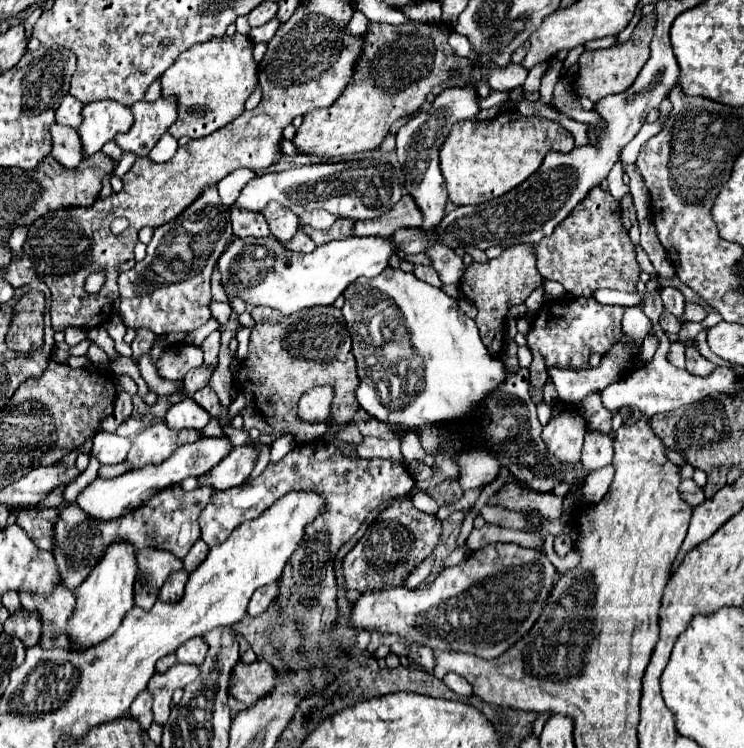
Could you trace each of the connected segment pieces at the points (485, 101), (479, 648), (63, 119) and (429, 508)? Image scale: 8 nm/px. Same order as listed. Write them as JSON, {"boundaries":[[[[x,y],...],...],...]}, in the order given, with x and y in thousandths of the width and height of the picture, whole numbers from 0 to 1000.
{"boundaries":[[[[660,122],[653,131],[647,131],[645,144],[657,146],[673,136],[681,135],[684,132],[684,123],[671,123]]],[[[657,727],[630,741],[620,754],[593,762],[593,767],[571,786],[550,789],[534,783],[523,789],[491,791],[474,810],[472,834],[477,842],[531,848],[547,858],[563,858],[585,869],[620,869],[652,882],[663,882],[700,856],[722,832],[730,805],[735,802],[735,791],[746,778],[746,765],[749,762],[735,743],[722,735],[700,733],[695,727]]],[[[90,126],[74,150],[74,163],[103,171],[109,166],[109,144],[112,139],[103,136],[103,131],[98,131],[95,126]]],[[[562,658],[552,666],[555,675],[565,683],[574,687],[585,689],[590,680],[590,676],[585,668],[573,658]]]]}

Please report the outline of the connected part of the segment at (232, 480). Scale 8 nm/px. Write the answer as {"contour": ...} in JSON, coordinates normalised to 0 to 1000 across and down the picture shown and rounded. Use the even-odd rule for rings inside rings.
{"contour":[[[340,596],[313,599],[310,610],[305,610],[286,628],[281,628],[281,634],[267,639],[267,650],[281,647],[286,655],[308,655],[313,650],[324,650],[335,639],[343,623],[343,612],[345,604]]]}

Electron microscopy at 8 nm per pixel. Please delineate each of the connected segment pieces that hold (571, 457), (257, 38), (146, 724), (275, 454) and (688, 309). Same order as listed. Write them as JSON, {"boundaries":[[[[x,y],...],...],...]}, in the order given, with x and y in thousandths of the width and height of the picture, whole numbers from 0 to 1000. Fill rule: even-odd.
{"boundaries":[[[[754,551],[730,572],[730,591],[754,618],[776,620],[781,612],[786,564],[778,553]]],[[[367,24],[367,27],[362,27],[356,35],[340,37],[340,40],[335,43],[335,53],[337,53],[340,59],[345,59],[345,56],[356,56],[356,59],[359,59],[359,56],[370,48],[372,37],[375,37],[375,27]]],[[[196,920],[187,926],[173,948],[175,956],[183,961],[195,976],[199,976],[206,965],[204,941],[204,928]]],[[[383,582],[382,584],[374,586],[364,596],[363,596],[363,620],[370,620],[383,607],[386,607],[388,603],[391,603],[395,596],[392,592],[397,592],[394,588],[394,584],[391,582]]],[[[923,406],[921,409],[921,425],[931,428],[931,430],[945,430],[950,422],[950,414],[942,412],[940,406]]]]}

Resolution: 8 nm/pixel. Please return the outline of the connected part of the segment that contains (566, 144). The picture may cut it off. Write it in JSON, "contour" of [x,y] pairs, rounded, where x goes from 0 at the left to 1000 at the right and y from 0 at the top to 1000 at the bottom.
{"contour":[[[676,147],[657,163],[614,163],[593,195],[593,233],[606,270],[614,275],[663,267],[706,243],[730,217],[738,201],[770,201],[770,182],[749,163]]]}

